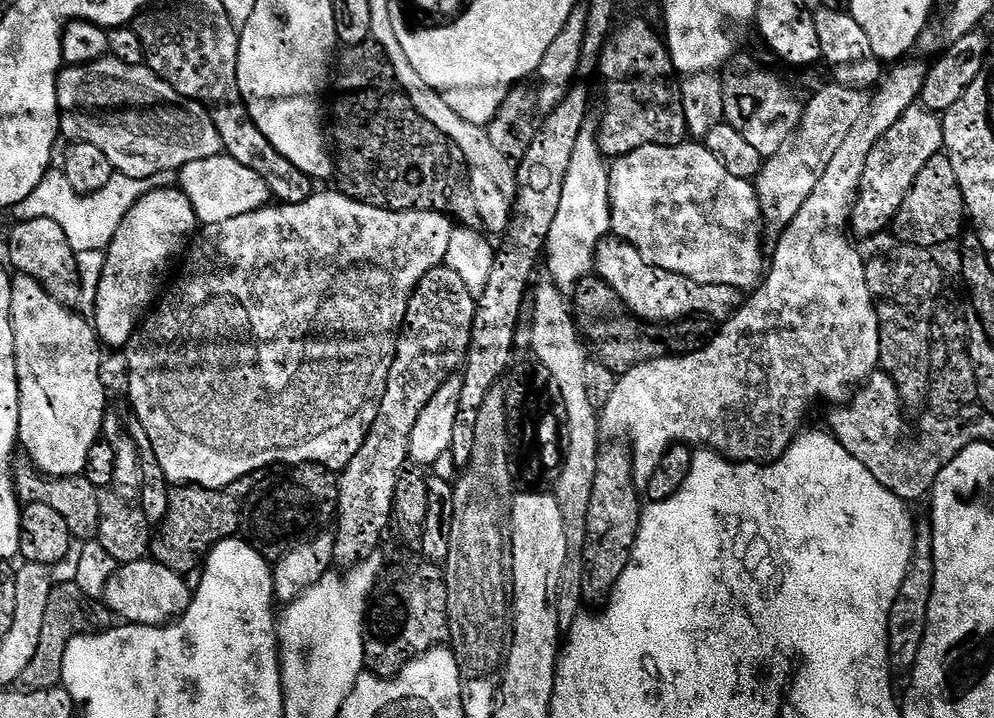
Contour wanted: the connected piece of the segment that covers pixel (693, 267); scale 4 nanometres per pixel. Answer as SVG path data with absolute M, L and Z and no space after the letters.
M685 142L675 144L672 148L667 148L661 144L647 144L627 152L624 156L615 157L611 161L608 169L608 181L610 182L610 206L612 207L612 232L625 244L633 244L642 254L646 262L650 262L656 268L670 270L674 274L682 274L686 278L694 278L694 282L703 284L722 284L724 286L734 286L741 290L752 290L761 283L762 271L760 267L765 267L766 260L760 257L760 242L762 244L762 219L755 187L749 181L742 178L734 178L718 158L703 143Z

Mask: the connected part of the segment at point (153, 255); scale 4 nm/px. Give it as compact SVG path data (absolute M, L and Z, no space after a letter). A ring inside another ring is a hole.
M153 187L151 190L144 193L131 208L128 209L127 214L122 218L122 222L118 226L118 230L114 234L114 238L110 242L110 246L104 253L104 264L169 264L173 263L175 256L177 258L183 257L185 255L186 249L190 244L190 237L197 231L198 221L196 215L194 214L194 206L188 195L184 193L179 187L176 188L156 188Z

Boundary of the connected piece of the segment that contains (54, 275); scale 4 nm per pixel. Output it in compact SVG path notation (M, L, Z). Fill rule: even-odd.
M34 218L21 220L15 225L16 229L8 236L8 260L15 271L22 276L34 278L62 306L73 310L80 308L83 284L80 281L77 253L66 242L66 233L50 218Z

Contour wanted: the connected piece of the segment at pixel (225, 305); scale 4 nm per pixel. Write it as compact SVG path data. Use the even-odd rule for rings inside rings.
M320 204L320 264L308 264L308 260L304 260L304 248L308 248L308 244L260 244L260 216L255 216L253 212L242 214L238 218L226 218L226 222L203 225L195 233L186 255L183 257L184 273L177 278L176 285L172 289L169 287L163 293L162 299L147 313L146 319L137 327L132 340L129 341L126 347L126 353L128 353L128 400L132 403L133 410L136 411L134 420L135 423L142 426L143 430L146 430L146 435L150 438L150 443L158 456L159 465L162 466L166 478L173 485L195 486L198 488L225 488L228 484L233 484L235 480L240 480L251 472L271 469L271 464L291 466L294 464L314 463L323 464L329 470L341 470L358 453L361 441L356 438L355 440L336 440L336 431L363 406L364 399L368 396L368 387L371 386L372 379L380 371L381 375L391 365L392 358L396 355L398 333L404 326L406 310L408 309L405 297L402 295L401 286L414 286L417 281L421 280L428 273L429 269L441 267L447 261L448 253L444 250L444 244L440 244L440 248L424 248L424 252L416 252L416 256L412 256L412 251L410 250L407 252L408 256L400 256L400 252L396 252L396 256L384 256L384 260L380 260L380 256L372 256L372 260L376 260L376 264L324 264L324 212L336 212L336 208L324 208L324 204ZM380 280L397 280L401 286L392 288L392 284L380 284Z

